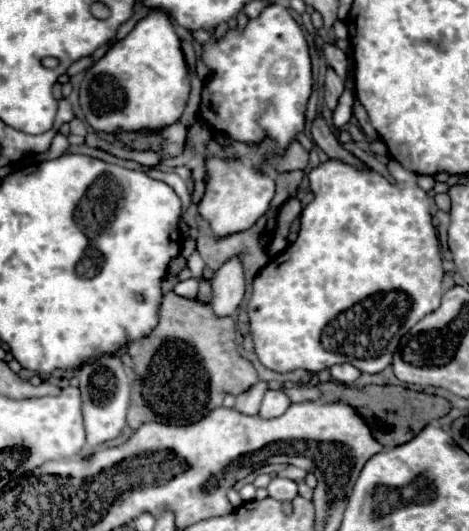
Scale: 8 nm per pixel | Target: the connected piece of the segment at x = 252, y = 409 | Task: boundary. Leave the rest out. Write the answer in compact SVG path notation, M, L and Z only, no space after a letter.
M245 392L237 398L237 404L235 408L243 414L257 414L259 412L259 406L261 406L261 400L263 400L263 394L265 392Z

